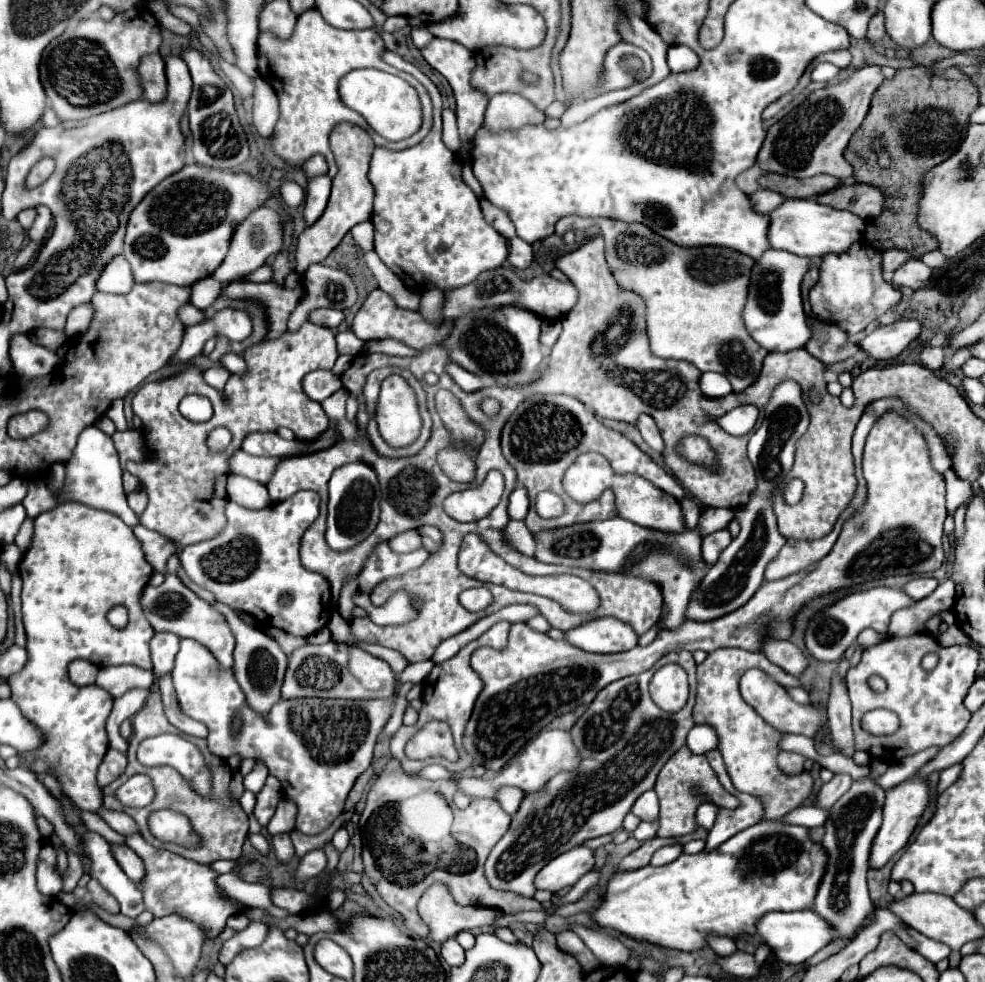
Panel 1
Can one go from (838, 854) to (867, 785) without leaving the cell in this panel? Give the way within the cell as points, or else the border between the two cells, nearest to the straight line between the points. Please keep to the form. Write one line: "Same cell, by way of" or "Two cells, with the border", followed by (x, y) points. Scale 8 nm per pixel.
Same cell, by way of (866, 808)

